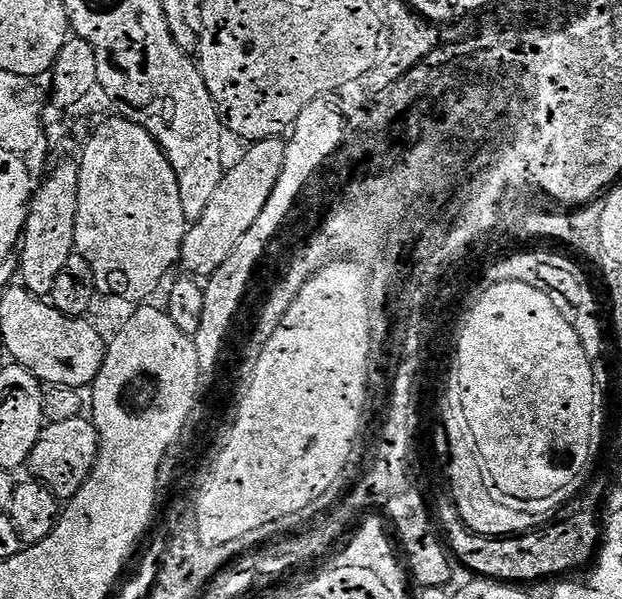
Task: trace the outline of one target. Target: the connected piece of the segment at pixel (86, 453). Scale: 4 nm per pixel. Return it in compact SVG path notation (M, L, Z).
M84 416L67 419L67 423L49 423L41 430L41 438L27 462L33 468L32 476L46 485L58 499L76 497L89 479L99 456L99 434L92 420Z

